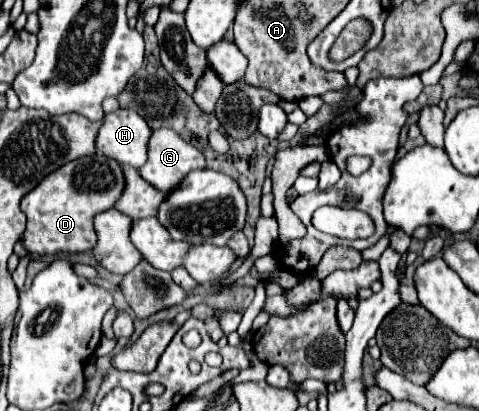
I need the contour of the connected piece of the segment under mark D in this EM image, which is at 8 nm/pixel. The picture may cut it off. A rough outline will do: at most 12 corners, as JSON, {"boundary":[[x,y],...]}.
{"boundary":[[106,156],[72,160],[20,208],[30,254],[94,248],[124,188]]}

